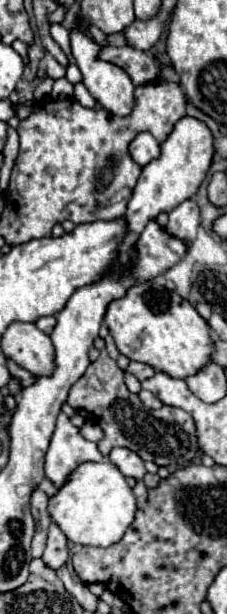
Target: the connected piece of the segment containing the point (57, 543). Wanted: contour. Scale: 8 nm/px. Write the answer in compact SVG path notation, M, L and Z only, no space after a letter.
M52 522L50 524L50 530L48 530L48 544L46 544L46 550L44 550L44 564L52 570L58 570L60 566L66 564L68 560L68 548L66 548L66 536L62 534L62 530Z

